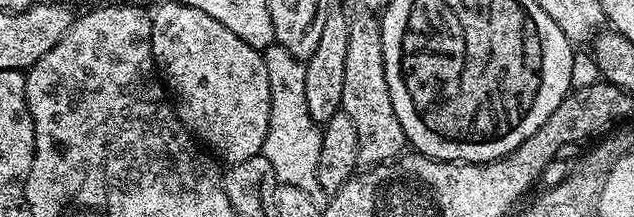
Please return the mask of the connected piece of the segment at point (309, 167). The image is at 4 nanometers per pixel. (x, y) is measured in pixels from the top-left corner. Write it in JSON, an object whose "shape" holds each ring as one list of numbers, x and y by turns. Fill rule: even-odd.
{"shape":[[275,43,262,52,262,57,264,66,268,68,270,125,260,154,272,162,279,185,296,186,296,190,304,190,309,196,317,197,320,192,318,167,322,134,312,114,308,114,308,102,304,100,305,63]]}

